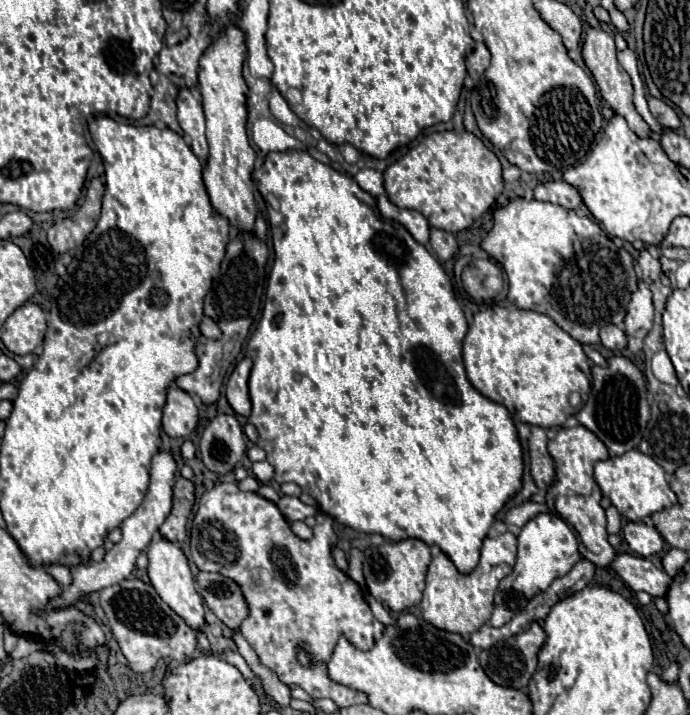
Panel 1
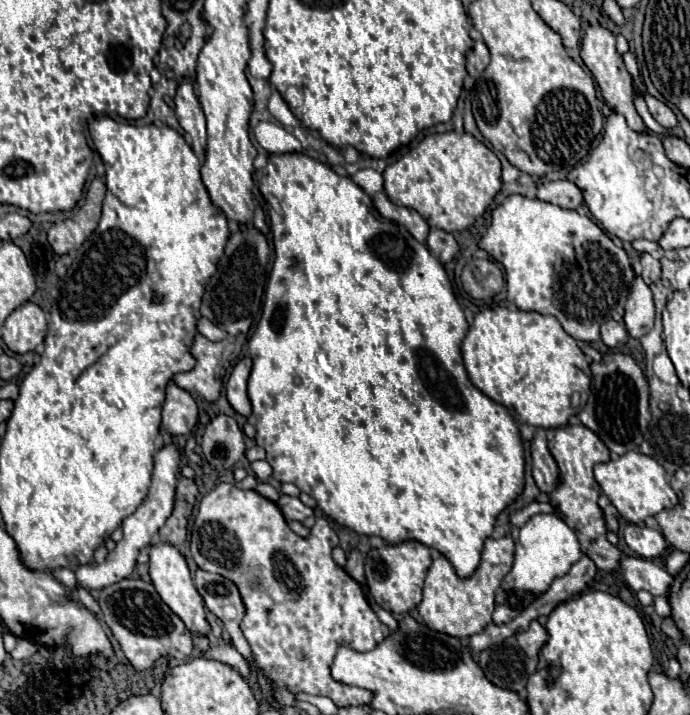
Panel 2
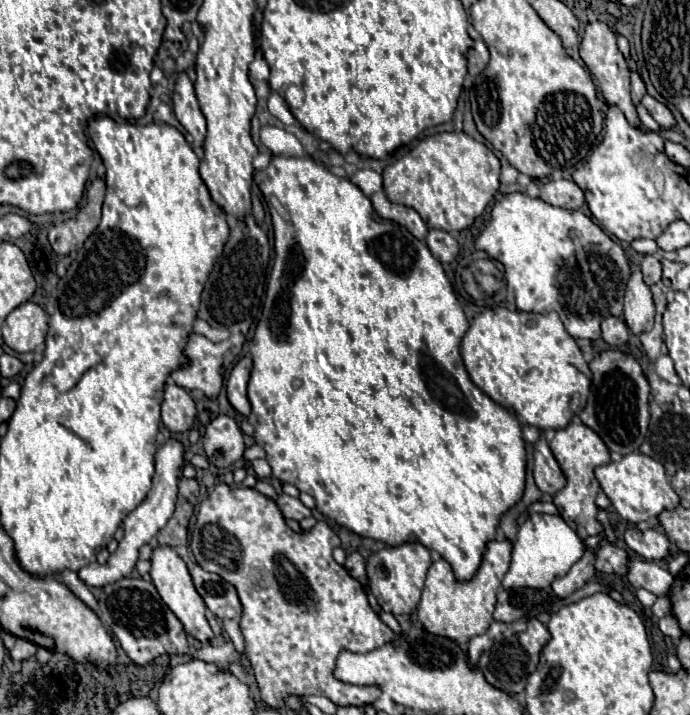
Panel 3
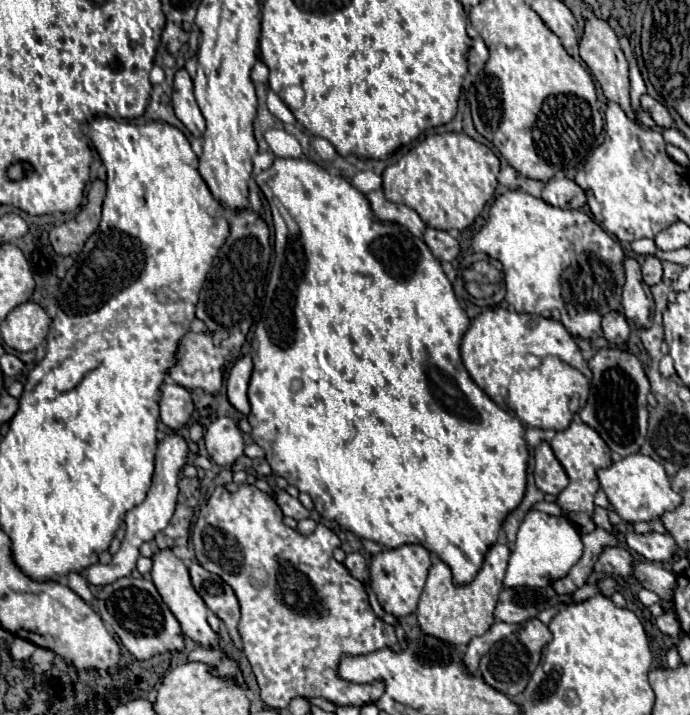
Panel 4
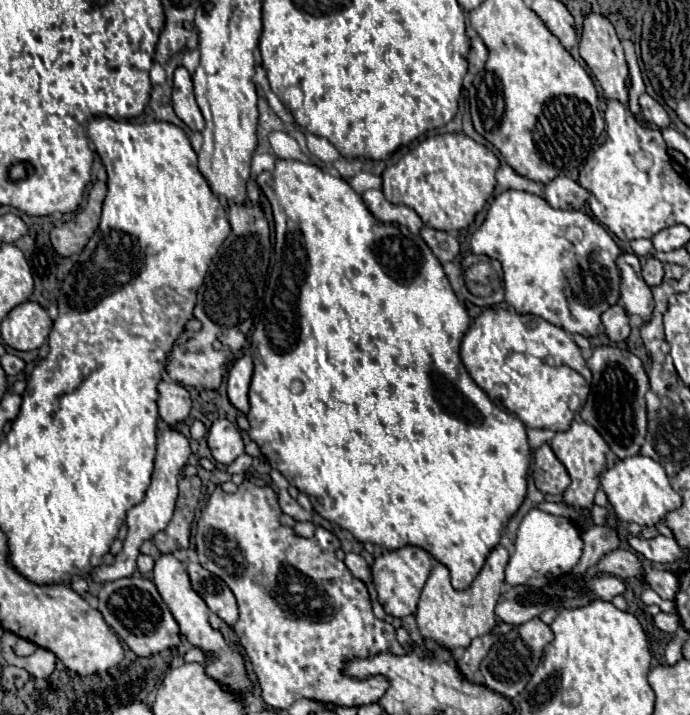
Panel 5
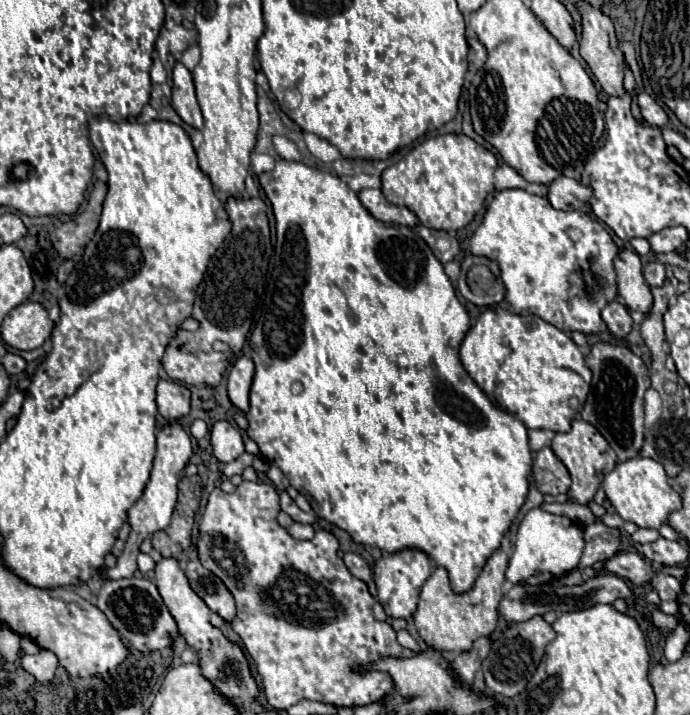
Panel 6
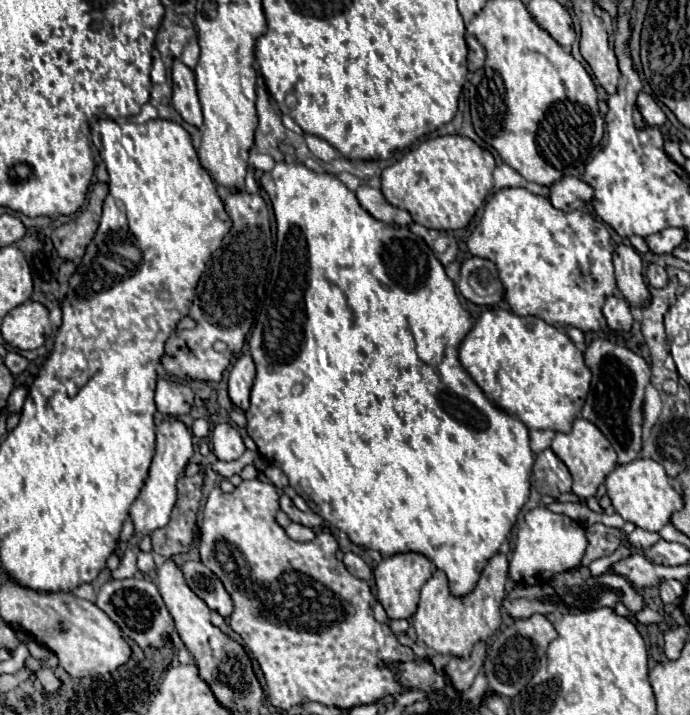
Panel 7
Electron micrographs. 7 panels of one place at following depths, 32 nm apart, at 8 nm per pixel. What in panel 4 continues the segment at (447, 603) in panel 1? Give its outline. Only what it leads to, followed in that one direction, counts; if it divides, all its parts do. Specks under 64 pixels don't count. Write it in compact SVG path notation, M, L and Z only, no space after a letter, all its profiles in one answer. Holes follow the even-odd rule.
M494 544L488 550L478 576L466 586L454 586L450 568L444 562L436 562L428 572L428 580L418 602L416 618L418 618L420 630L452 646L468 644L472 638L488 632L490 626L494 624L492 612L498 602L498 594L502 590L502 580L504 580L504 572L508 566L508 558L510 558L510 550L504 544Z

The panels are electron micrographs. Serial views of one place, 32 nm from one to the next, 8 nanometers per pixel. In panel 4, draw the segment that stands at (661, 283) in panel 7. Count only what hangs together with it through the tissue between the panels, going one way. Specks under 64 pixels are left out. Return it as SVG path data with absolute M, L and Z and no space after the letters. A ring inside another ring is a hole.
M646 256L642 264L642 276L648 286L654 286L662 280L662 262L656 256Z

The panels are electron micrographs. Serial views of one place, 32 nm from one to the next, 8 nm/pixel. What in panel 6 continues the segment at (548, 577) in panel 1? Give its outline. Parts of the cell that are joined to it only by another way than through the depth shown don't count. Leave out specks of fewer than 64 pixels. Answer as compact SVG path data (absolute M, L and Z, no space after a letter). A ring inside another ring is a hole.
M542 508L530 510L518 528L514 554L508 562L506 580L512 584L540 586L552 578L574 570L584 552L584 530L576 526L568 516L556 516Z

